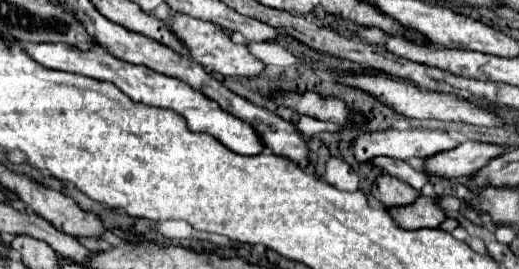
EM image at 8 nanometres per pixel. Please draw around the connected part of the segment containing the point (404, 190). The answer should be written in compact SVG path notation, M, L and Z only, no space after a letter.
M381 173L373 185L373 195L385 205L385 207L391 207L391 205L409 205L413 203L421 193L417 189L413 189L411 185L387 175L387 173Z

